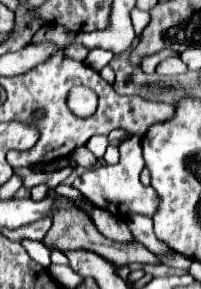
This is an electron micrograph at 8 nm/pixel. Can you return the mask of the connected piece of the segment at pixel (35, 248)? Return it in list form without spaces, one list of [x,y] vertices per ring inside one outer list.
[[[23,241],[23,247],[27,249],[27,253],[31,255],[31,259],[33,259],[35,263],[41,263],[41,267],[49,269],[49,265],[51,265],[49,249],[45,249],[43,243],[37,243],[37,241]]]

